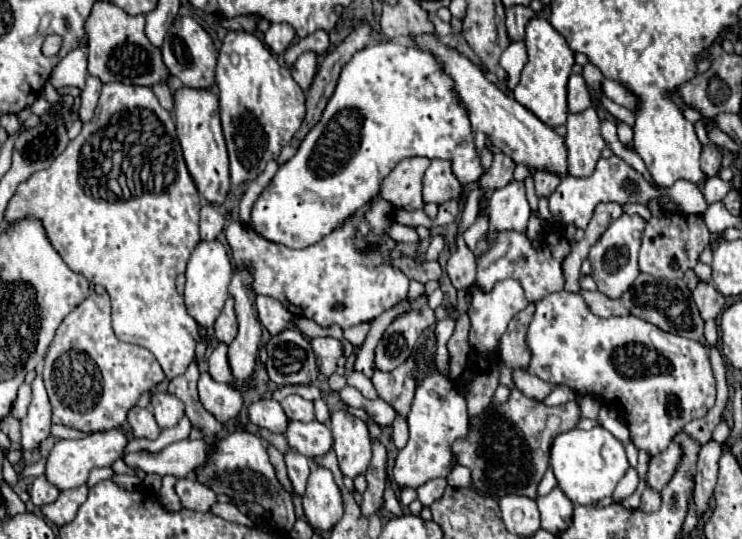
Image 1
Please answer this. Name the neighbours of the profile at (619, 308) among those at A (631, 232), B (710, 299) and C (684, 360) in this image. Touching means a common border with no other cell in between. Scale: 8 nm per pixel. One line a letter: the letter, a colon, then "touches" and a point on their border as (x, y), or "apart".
A: touches (622, 294)
B: touches (696, 305)
C: touches (639, 318)

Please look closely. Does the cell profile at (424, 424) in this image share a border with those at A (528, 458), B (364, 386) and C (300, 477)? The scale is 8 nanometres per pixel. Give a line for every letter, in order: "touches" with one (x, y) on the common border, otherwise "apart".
A: touches (457, 439)
B: apart
C: apart

